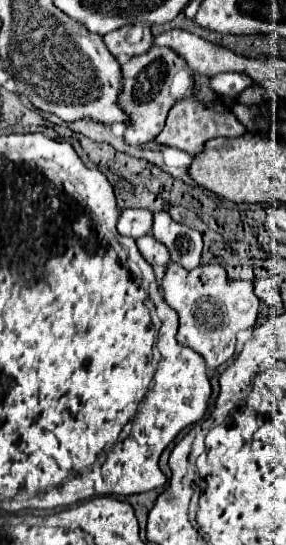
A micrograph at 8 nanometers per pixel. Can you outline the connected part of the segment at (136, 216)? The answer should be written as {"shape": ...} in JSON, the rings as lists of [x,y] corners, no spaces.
{"shape":[[[125,209],[121,211],[117,231],[125,237],[143,237],[149,235],[153,227],[153,213],[147,209]]]}

